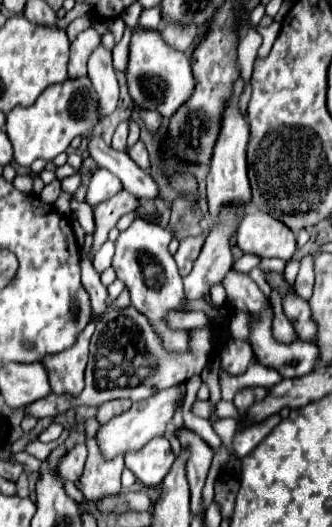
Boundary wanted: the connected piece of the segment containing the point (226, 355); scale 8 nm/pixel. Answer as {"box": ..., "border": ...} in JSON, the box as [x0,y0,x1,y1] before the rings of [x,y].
{"box":[221,340,253,374],"border":[[[229,340],[221,352],[221,368],[229,374],[243,374],[253,362],[253,350],[247,340]]]}

